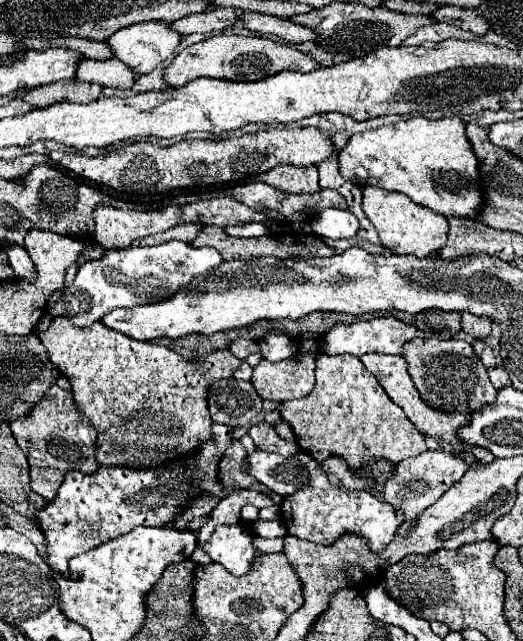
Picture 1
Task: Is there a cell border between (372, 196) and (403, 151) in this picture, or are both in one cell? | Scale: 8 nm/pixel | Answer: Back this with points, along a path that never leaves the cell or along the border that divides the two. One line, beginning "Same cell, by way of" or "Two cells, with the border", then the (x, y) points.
Two cells, with the border (362, 187), (374, 185), (383, 187), (387, 191), (404, 193), (411, 201), (424, 205), (427, 209), (432, 209), (435, 213), (440, 213), (447, 218)

